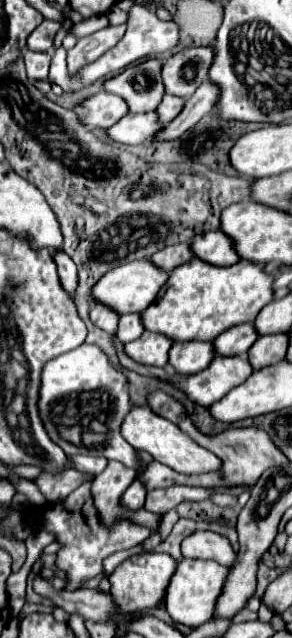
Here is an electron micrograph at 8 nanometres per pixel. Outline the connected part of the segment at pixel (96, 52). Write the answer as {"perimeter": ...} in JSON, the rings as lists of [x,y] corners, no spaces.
{"perimeter":[[[108,25],[88,37],[78,39],[78,43],[68,51],[68,69],[76,73],[84,63],[96,61],[122,39],[124,31],[126,25]]]}

